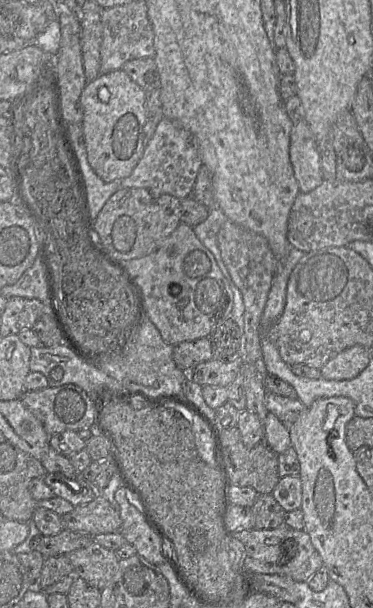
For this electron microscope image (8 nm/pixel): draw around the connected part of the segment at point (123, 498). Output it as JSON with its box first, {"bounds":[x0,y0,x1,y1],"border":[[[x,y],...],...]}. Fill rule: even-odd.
{"bounds":[115,487,164,566],"border":[[[120,487],[115,492],[122,520],[121,534],[133,545],[137,554],[149,563],[159,566],[164,562],[163,541],[146,514],[132,501],[129,491]]]}

